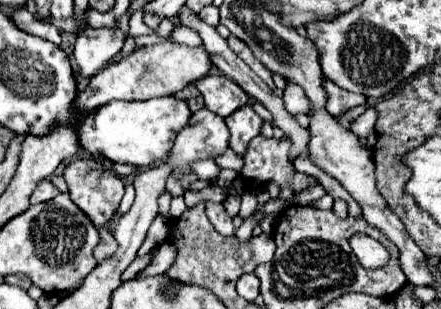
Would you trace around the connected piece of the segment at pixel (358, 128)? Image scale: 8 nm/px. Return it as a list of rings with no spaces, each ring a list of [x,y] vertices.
[[[368,108],[356,122],[352,122],[352,132],[356,136],[368,136],[368,134],[372,134],[376,118],[378,118],[378,112],[374,108]]]

